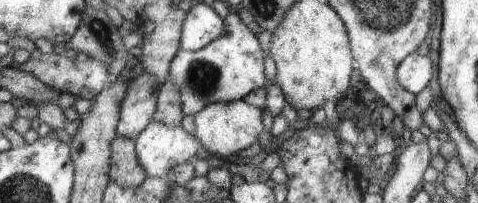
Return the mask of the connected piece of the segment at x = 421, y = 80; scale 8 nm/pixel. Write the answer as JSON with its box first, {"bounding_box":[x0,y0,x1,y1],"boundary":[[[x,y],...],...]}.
{"bounding_box":[397,53,434,95],"boundary":[[[418,53],[409,54],[397,68],[397,77],[401,85],[415,95],[429,86],[432,74],[434,74],[432,59]]]}

